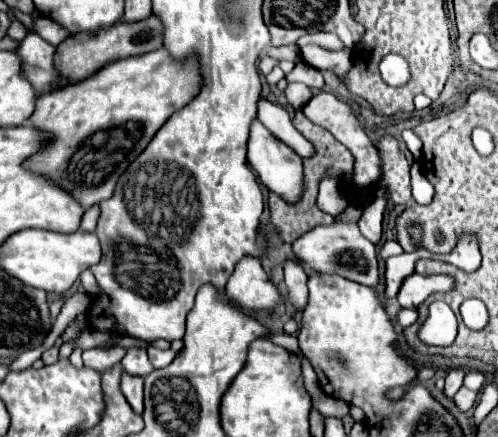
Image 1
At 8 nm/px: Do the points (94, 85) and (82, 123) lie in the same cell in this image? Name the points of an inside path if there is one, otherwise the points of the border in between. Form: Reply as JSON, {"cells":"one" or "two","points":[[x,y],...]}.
{"cells":"one","points":[[89,106]]}

